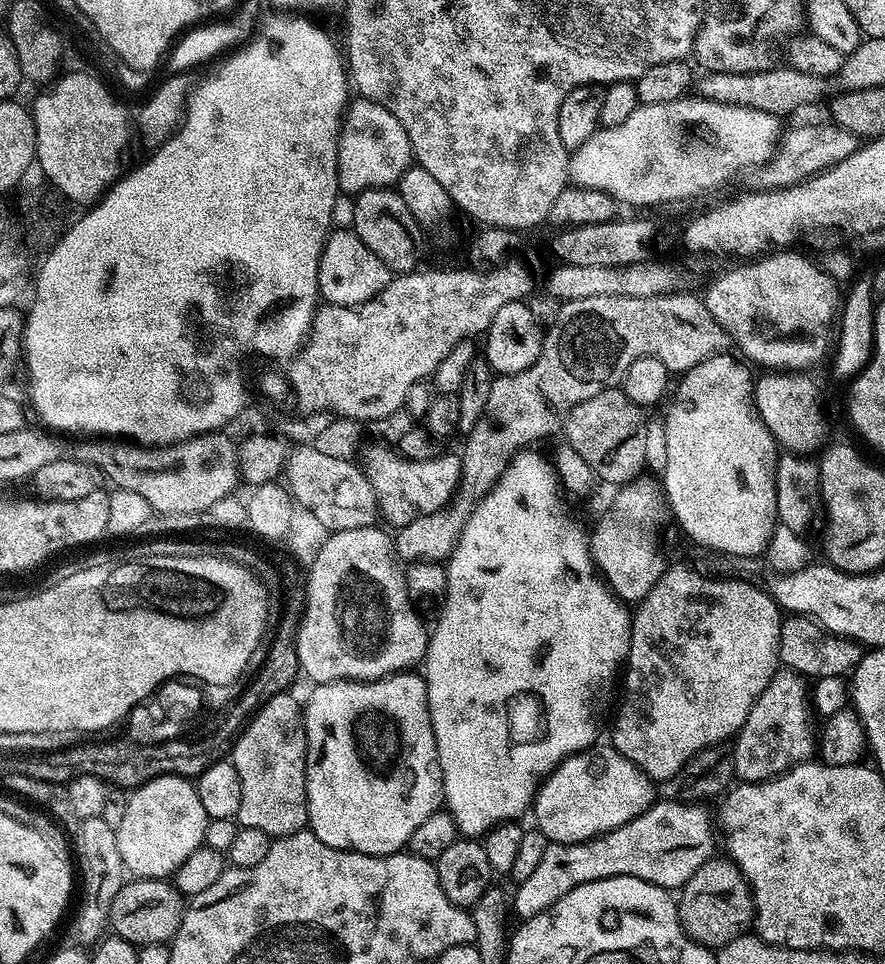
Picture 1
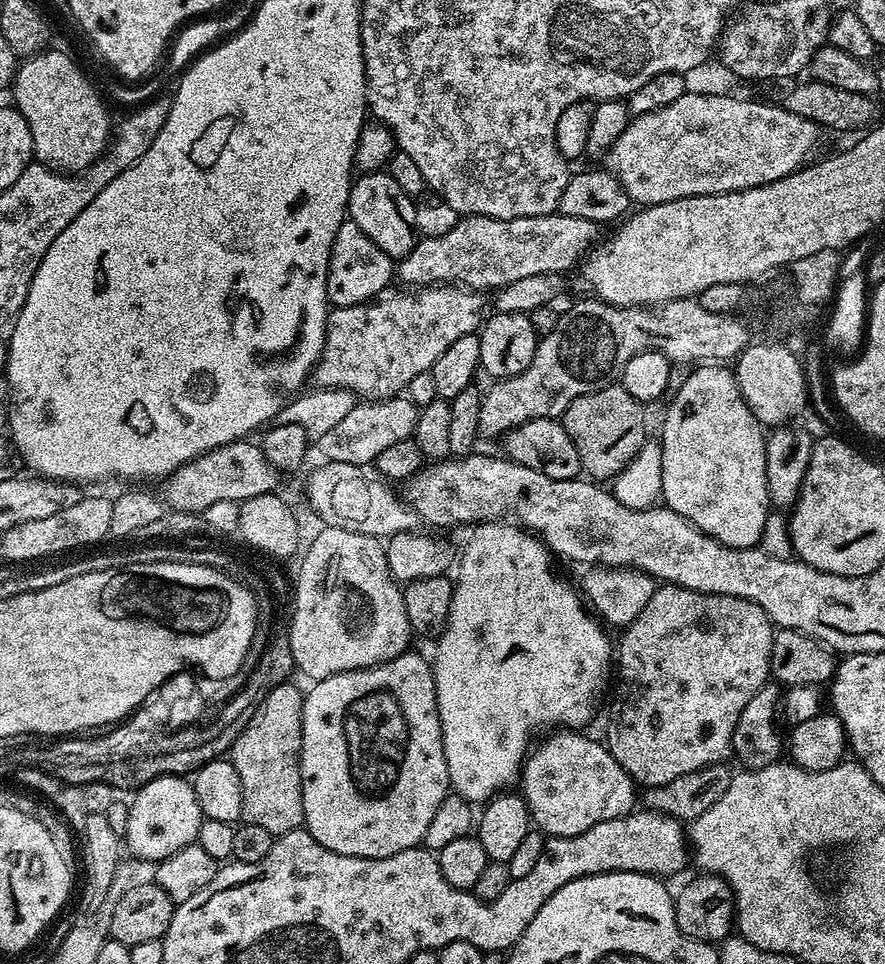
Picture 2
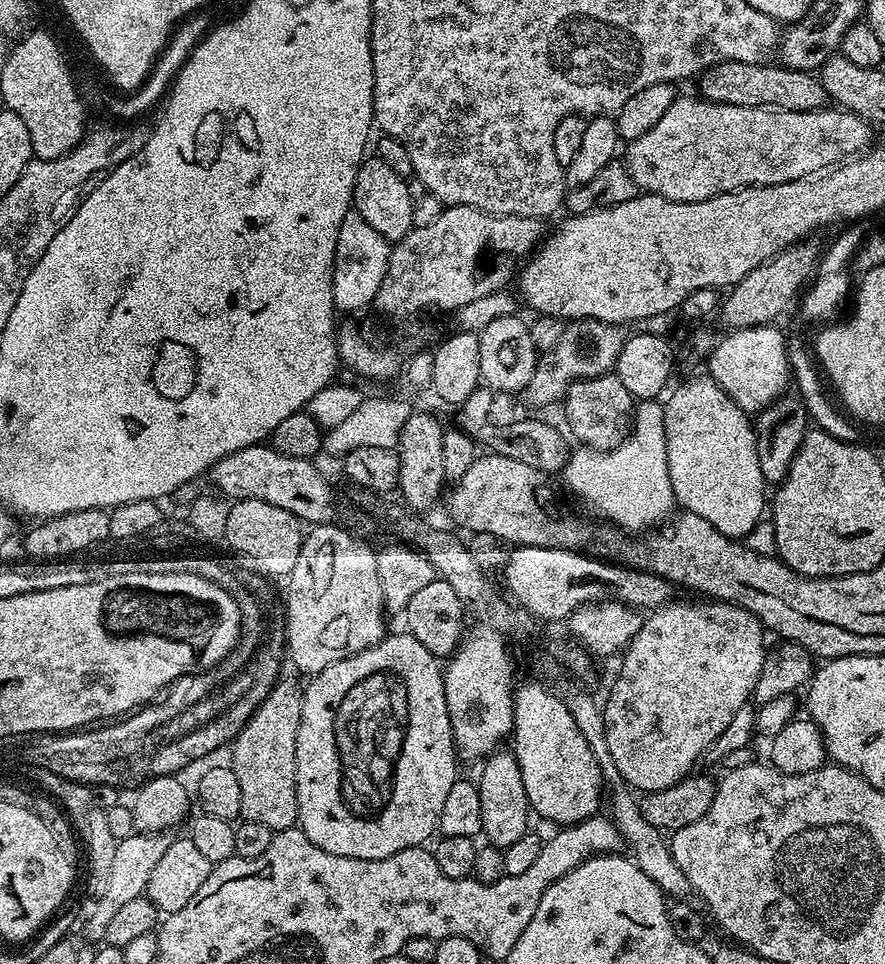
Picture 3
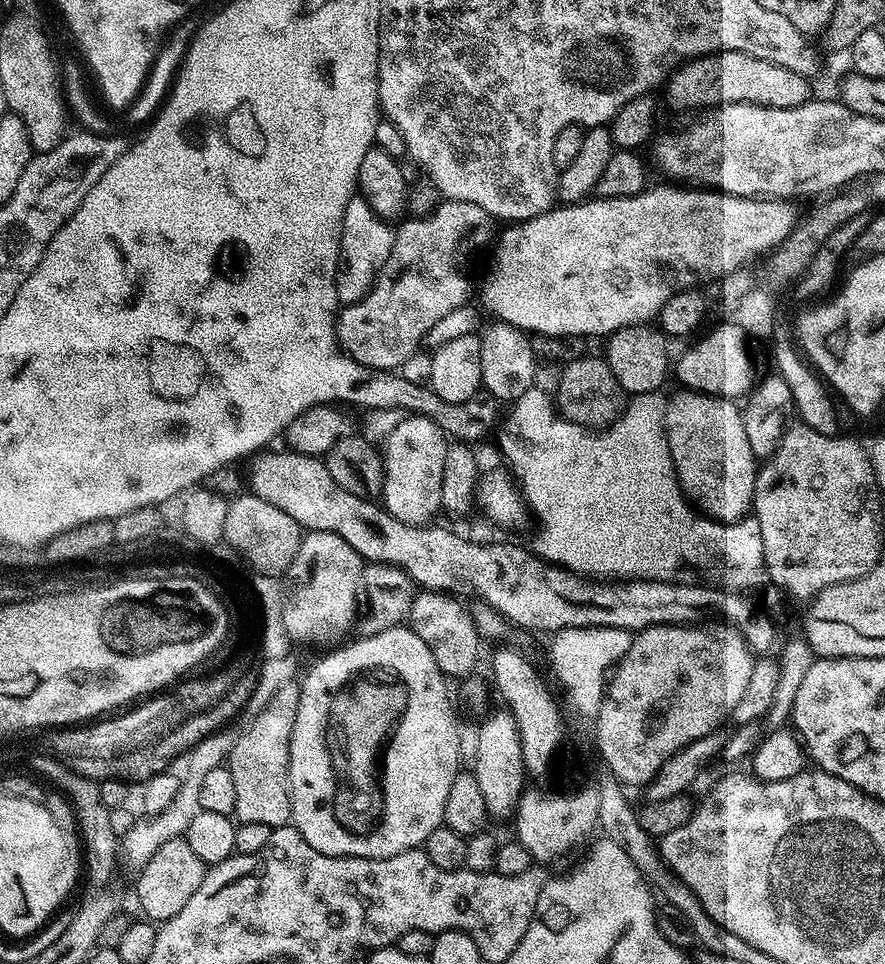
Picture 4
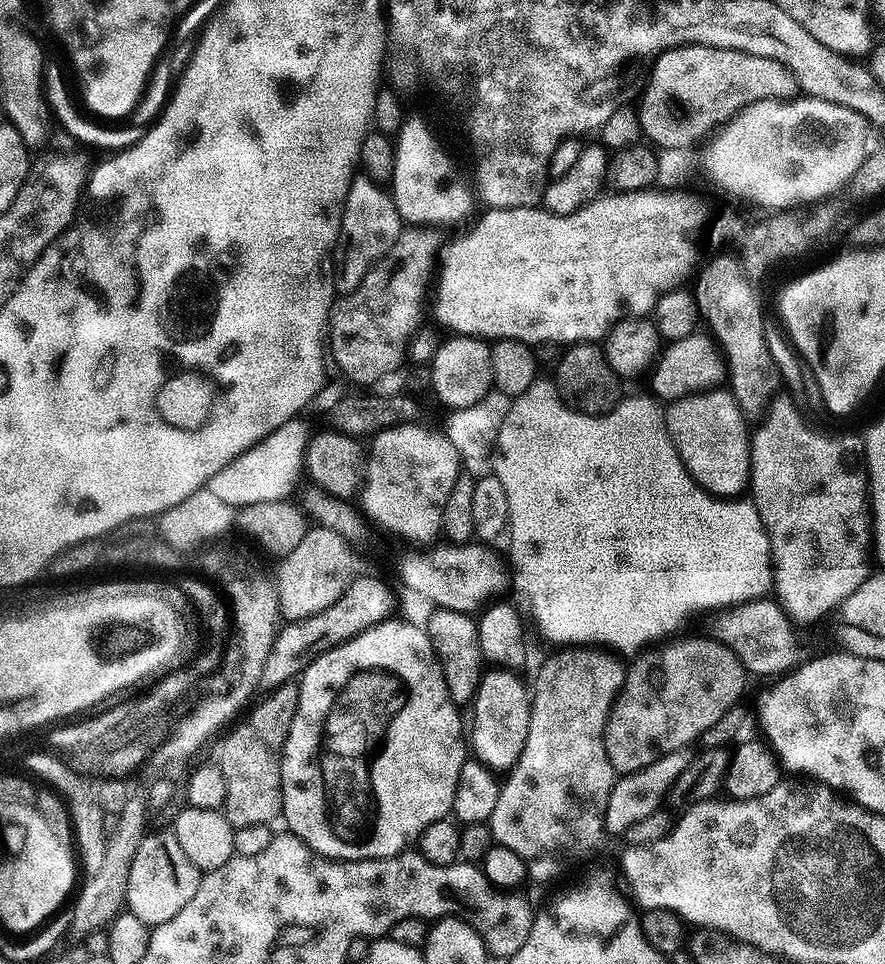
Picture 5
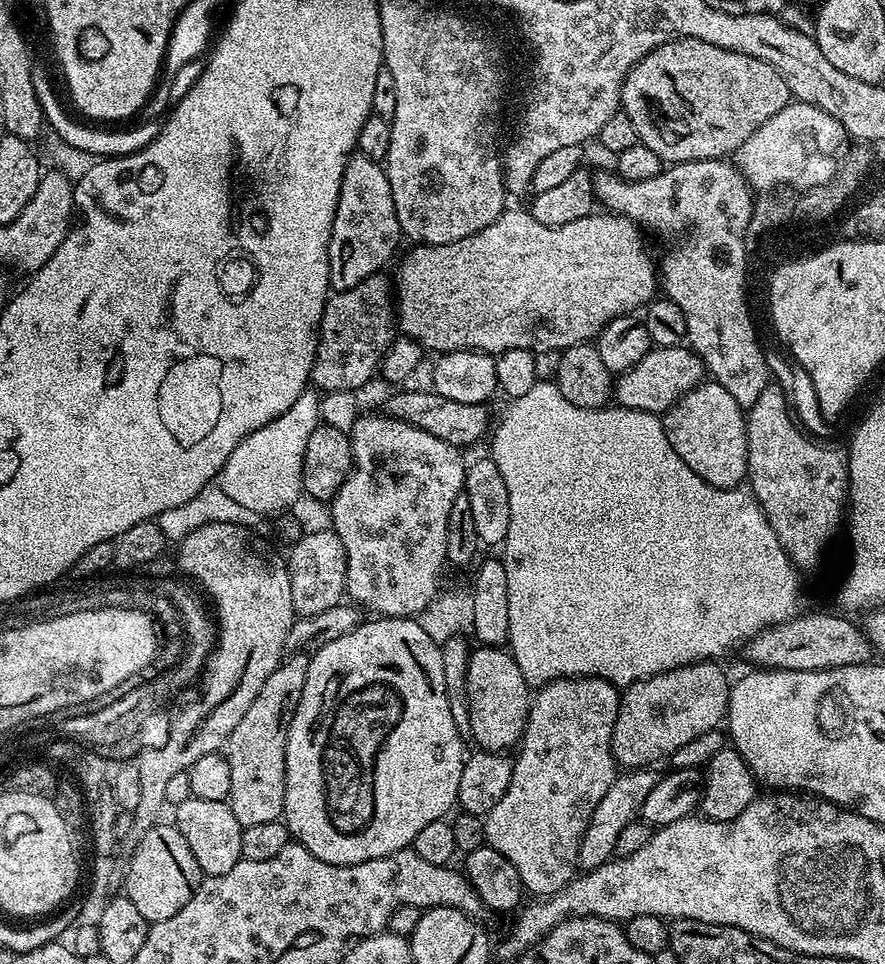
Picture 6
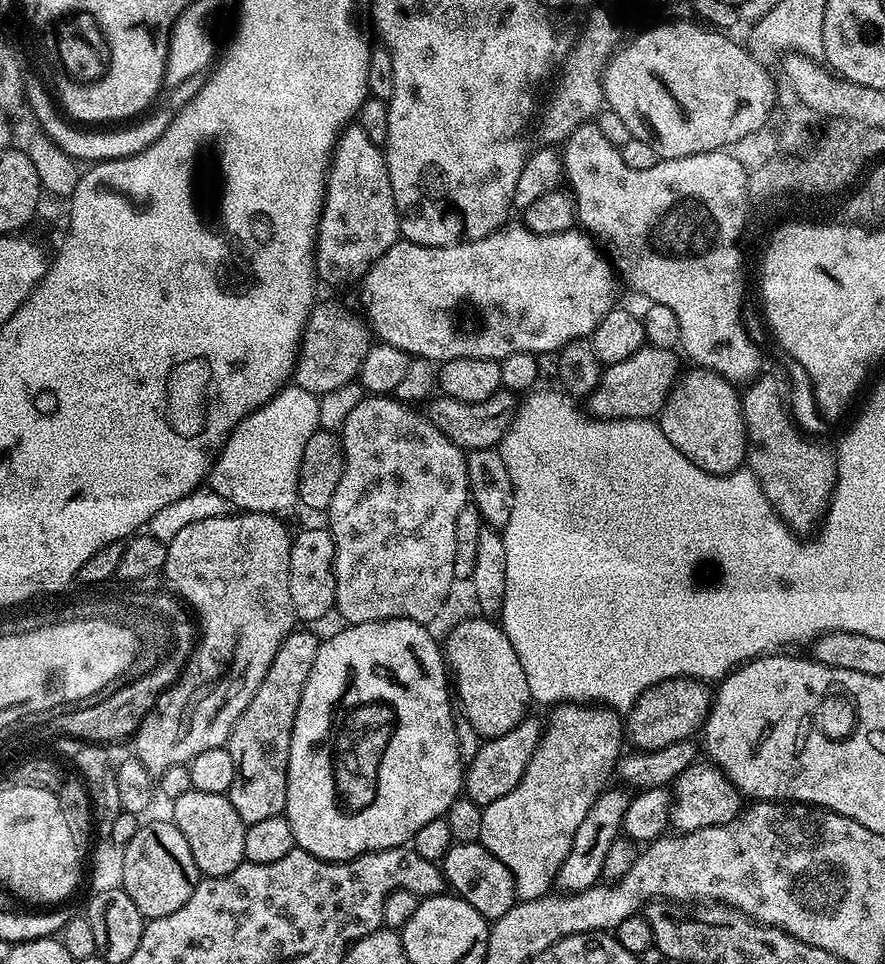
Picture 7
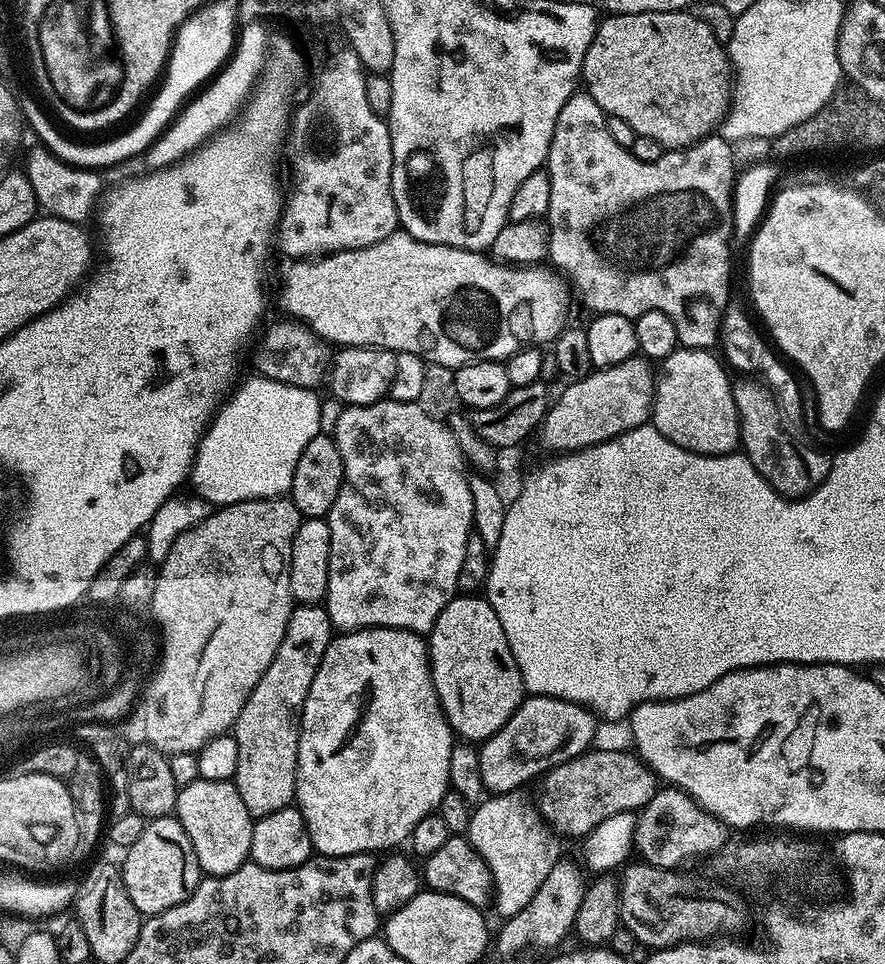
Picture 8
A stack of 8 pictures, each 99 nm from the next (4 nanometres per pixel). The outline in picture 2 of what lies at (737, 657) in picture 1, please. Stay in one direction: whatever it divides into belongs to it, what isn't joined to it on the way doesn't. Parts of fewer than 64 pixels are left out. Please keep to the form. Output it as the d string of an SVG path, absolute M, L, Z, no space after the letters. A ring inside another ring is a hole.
M661 583L656 589L656 593L650 598L650 602L646 602L646 610L642 610L642 614L638 614L638 618L634 618L634 622L623 629L624 636L618 640L618 672L620 668L620 689L616 692L616 701L612 704L612 717L608 720L608 740L606 739L606 747L612 756L622 766L622 770L626 770L626 774L630 774L630 778L637 785L644 788L657 788L666 782L674 782L674 778L682 778L682 774L690 774L694 770L698 770L707 764L719 764L725 759L724 755L729 755L732 746L732 735L734 734L734 726L738 726L738 718L742 718L742 710L746 710L746 702L750 702L750 698L754 698L754 694L758 694L758 690L762 690L764 684L769 683L772 667L770 666L770 650L772 649L772 637L774 635L774 625L772 620L766 614L766 610L762 610L762 606L758 606L754 602L750 602L746 598L738 598L737 596L727 596L726 594L714 594L713 592L699 592L698 590L690 590L683 588L680 584Z

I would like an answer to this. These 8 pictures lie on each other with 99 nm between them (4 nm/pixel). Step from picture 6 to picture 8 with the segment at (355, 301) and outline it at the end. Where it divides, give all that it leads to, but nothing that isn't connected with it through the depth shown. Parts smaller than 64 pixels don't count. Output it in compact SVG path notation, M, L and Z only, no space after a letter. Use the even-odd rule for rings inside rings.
M283 318L269 326L256 350L256 369L267 380L286 382L299 388L319 389L333 365L334 352L328 341L295 318Z

